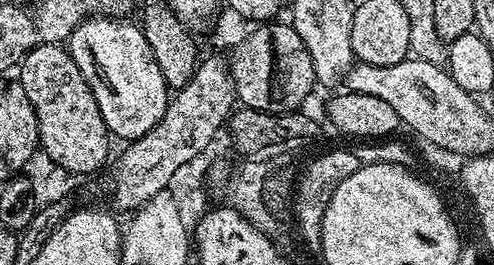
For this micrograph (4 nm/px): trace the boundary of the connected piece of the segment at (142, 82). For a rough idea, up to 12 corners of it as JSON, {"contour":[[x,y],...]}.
{"contour":[[86,18],[67,47],[122,142],[171,89],[136,23]]}

